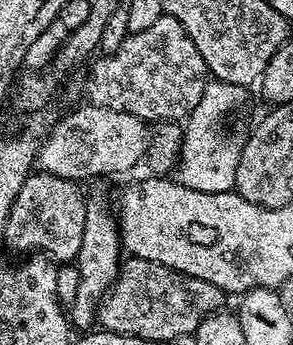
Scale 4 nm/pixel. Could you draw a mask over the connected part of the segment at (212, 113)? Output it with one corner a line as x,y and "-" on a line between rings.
222,81
208,82
205,93
201,97
201,101
197,105
197,109
193,109
193,113
188,115
183,127
183,143
178,155
177,179
178,182
185,184
189,189
197,189
205,193
221,193
229,191
235,185
235,170
237,169
236,144
231,144
229,140
223,136
223,122
226,121
227,115
231,115
243,102
246,101
248,93
242,86
233,83
225,83

